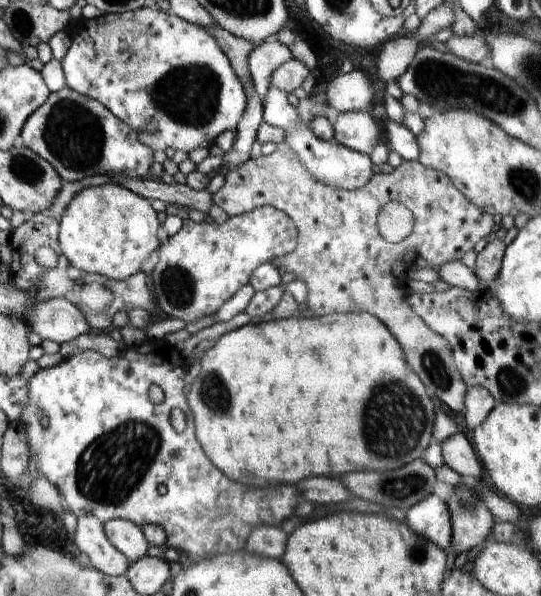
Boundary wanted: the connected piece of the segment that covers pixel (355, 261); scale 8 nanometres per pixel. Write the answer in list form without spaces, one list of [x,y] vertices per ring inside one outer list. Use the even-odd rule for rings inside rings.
[[[286,142],[278,144],[276,151],[270,155],[250,158],[233,172],[226,172],[224,177],[224,185],[215,193],[213,201],[230,218],[251,212],[260,206],[274,206],[294,222],[299,235],[297,246],[292,253],[277,257],[272,265],[283,272],[290,271],[296,280],[306,284],[305,303],[312,315],[322,317],[328,314],[366,312],[377,317],[396,338],[404,350],[409,366],[420,378],[429,395],[438,397],[456,413],[464,411],[467,385],[456,367],[452,348],[442,335],[414,313],[407,300],[409,290],[402,289],[402,283],[406,284],[407,272],[418,264],[441,265],[451,261],[460,262],[465,253],[472,251],[474,245],[492,231],[494,223],[489,213],[470,203],[446,175],[414,160],[404,160],[389,174],[374,170],[370,181],[357,190],[331,186],[316,179],[304,167],[297,151]],[[388,202],[401,203],[414,214],[413,232],[397,244],[389,244],[378,231],[378,212]]]

